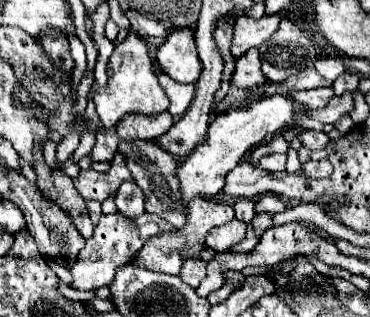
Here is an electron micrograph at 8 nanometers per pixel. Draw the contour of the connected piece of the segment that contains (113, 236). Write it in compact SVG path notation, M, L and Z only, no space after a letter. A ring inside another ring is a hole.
M101 214L101 220L95 226L93 236L85 240L85 248L79 252L79 258L75 258L75 262L71 262L71 266L69 266L71 276L73 276L71 286L75 290L95 290L101 286L109 286L115 278L117 268L131 262L135 258L135 254L141 250L141 246L159 232L160 230L154 222L135 226L131 220L127 220L119 214Z

